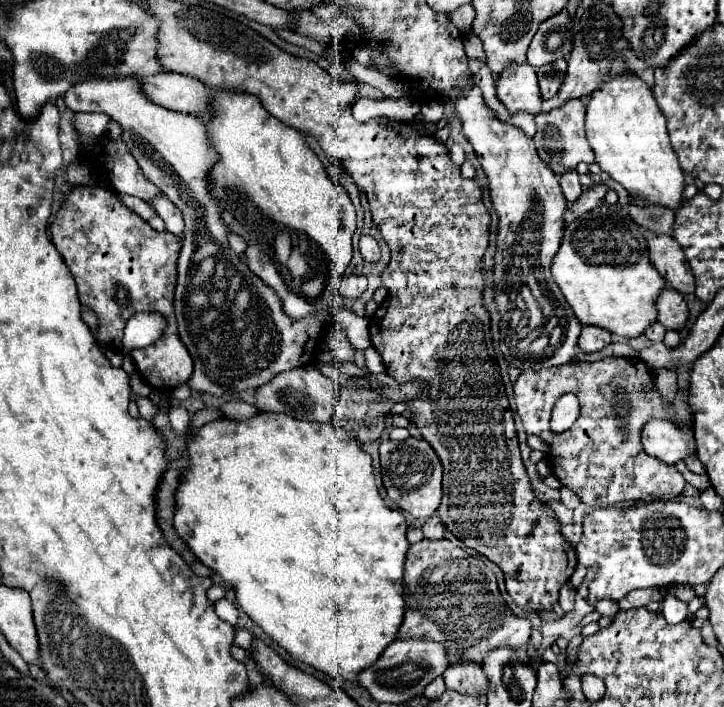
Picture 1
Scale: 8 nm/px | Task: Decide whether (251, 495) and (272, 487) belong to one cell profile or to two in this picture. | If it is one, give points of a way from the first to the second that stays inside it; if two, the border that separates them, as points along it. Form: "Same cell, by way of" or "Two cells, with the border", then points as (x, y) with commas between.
Same cell, by way of (263, 498)

